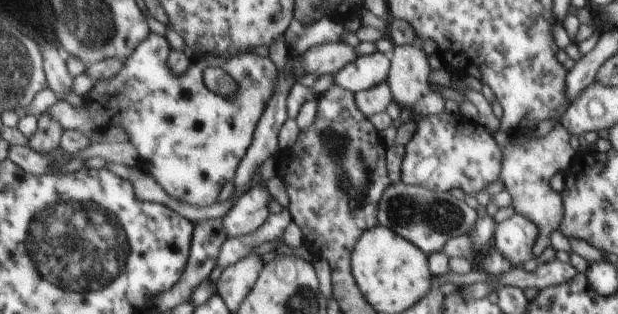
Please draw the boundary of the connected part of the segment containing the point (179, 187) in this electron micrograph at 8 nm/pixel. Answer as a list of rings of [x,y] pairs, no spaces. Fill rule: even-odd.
[[[151,33],[151,35],[135,50],[135,53],[127,58],[125,65],[123,65],[123,68],[119,71],[119,73],[117,73],[117,75],[115,75],[115,77],[98,81],[94,89],[89,93],[89,96],[92,98],[90,99],[90,104],[83,103],[82,109],[75,109],[71,103],[59,99],[57,103],[55,103],[55,105],[53,105],[53,107],[51,107],[46,113],[53,116],[54,120],[57,120],[62,125],[64,131],[79,130],[89,137],[93,131],[103,131],[103,129],[107,126],[124,125],[127,128],[129,135],[132,137],[131,143],[135,145],[139,153],[138,159],[140,165],[155,176],[155,179],[165,188],[165,191],[169,192],[169,195],[194,206],[212,206],[217,203],[217,199],[219,199],[219,195],[221,195],[221,191],[223,191],[225,183],[234,181],[239,164],[243,161],[245,154],[248,153],[248,149],[252,146],[257,126],[259,125],[261,118],[264,117],[265,110],[268,107],[269,101],[272,99],[272,95],[275,94],[276,79],[278,78],[280,71],[277,70],[277,64],[270,58],[269,55],[261,57],[261,55],[245,53],[231,59],[203,55],[201,58],[193,60],[191,67],[185,75],[178,76],[168,65],[168,59],[172,54],[172,50],[173,49],[171,48],[171,45],[169,45],[169,41],[167,41],[165,37],[160,37],[159,35],[155,35],[155,33]],[[210,65],[216,68],[223,68],[227,71],[227,73],[229,73],[229,75],[233,76],[233,79],[237,82],[239,87],[236,94],[233,94],[232,96],[224,96],[208,89],[204,80],[204,73]]]

